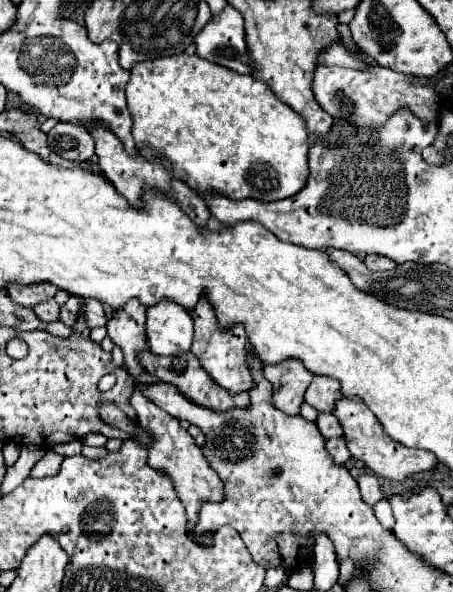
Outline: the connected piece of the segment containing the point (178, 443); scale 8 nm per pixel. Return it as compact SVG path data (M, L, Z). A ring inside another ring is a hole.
M135 381L135 391L131 395L131 405L137 411L137 423L153 439L151 445L147 447L147 451L149 451L147 463L153 469L161 471L163 475L167 475L173 481L173 489L175 489L179 501L185 505L185 513L187 513L187 535L197 545L211 547L213 545L213 533L211 531L205 531L203 537L197 537L195 535L195 525L199 521L199 507L201 507L201 503L205 503L205 501L223 501L223 481L209 467L207 459L203 457L203 451L195 445L193 437L187 433L187 429L181 427L179 419L171 417L169 413L165 413L163 409L159 409L155 403L147 401L141 391L143 391L143 383Z

